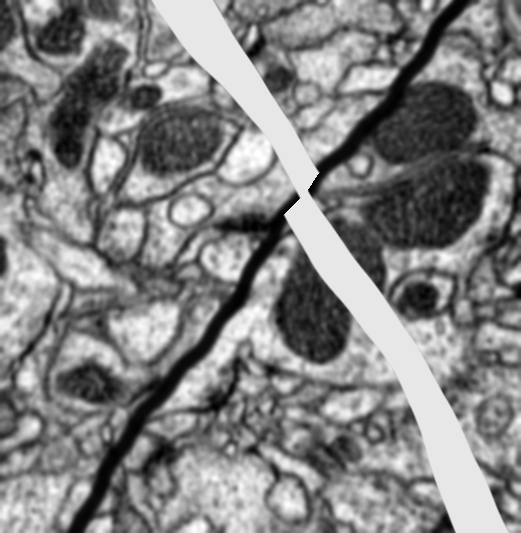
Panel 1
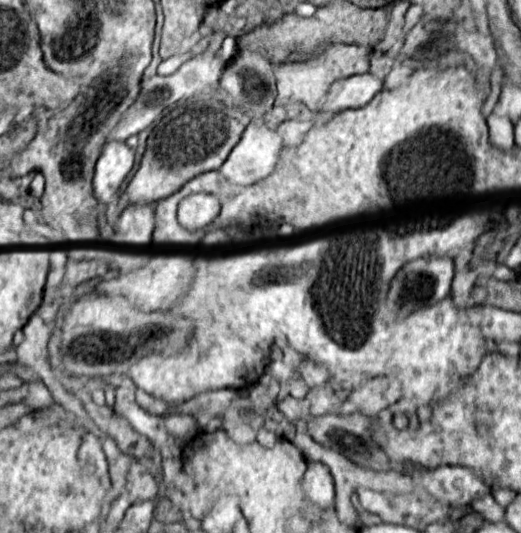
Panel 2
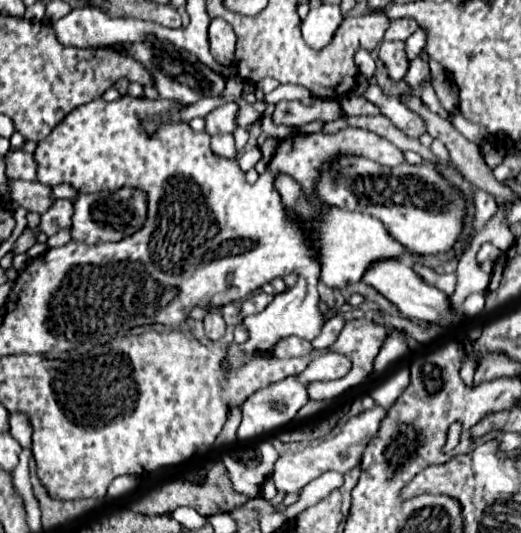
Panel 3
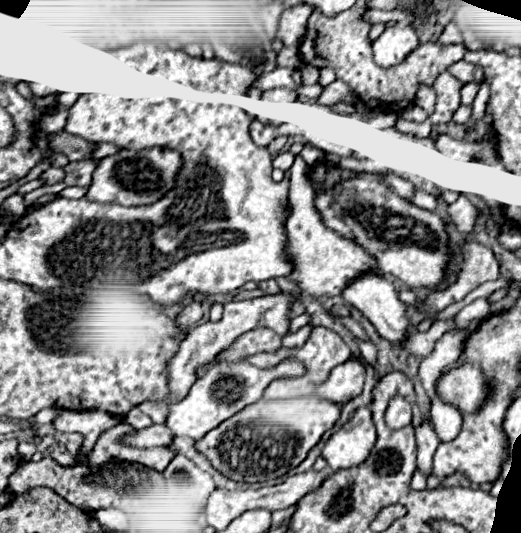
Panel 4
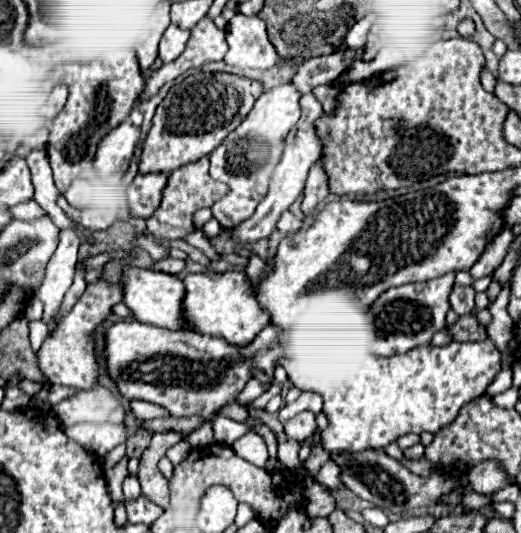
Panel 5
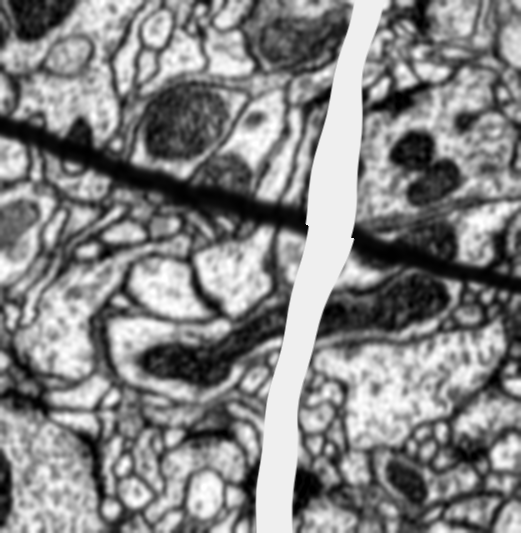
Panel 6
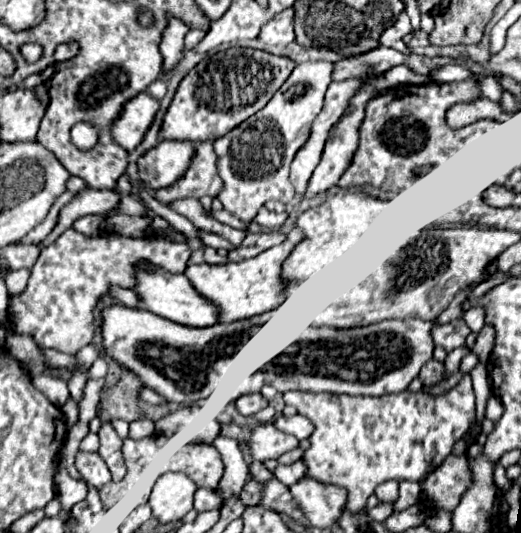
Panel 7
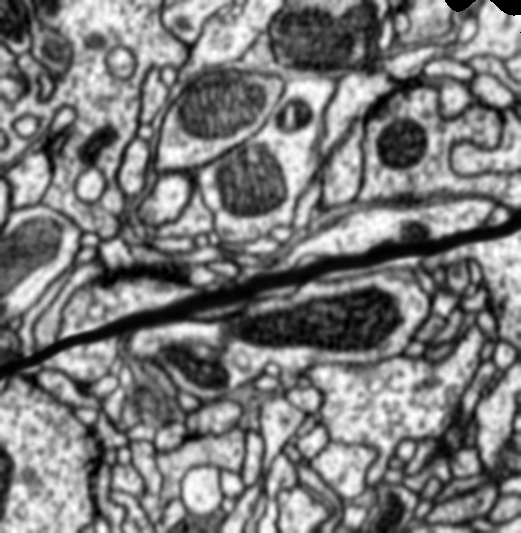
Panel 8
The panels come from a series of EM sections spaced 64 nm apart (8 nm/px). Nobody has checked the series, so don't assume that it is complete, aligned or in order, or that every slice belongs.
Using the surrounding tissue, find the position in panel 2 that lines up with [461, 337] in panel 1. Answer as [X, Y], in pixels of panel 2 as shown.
[460, 324]

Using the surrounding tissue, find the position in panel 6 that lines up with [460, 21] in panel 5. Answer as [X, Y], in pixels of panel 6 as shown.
[481, 44]

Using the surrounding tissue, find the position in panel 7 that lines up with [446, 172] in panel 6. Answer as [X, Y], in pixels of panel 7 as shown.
[433, 161]

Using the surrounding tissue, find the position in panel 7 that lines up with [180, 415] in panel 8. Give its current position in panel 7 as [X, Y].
[155, 415]

